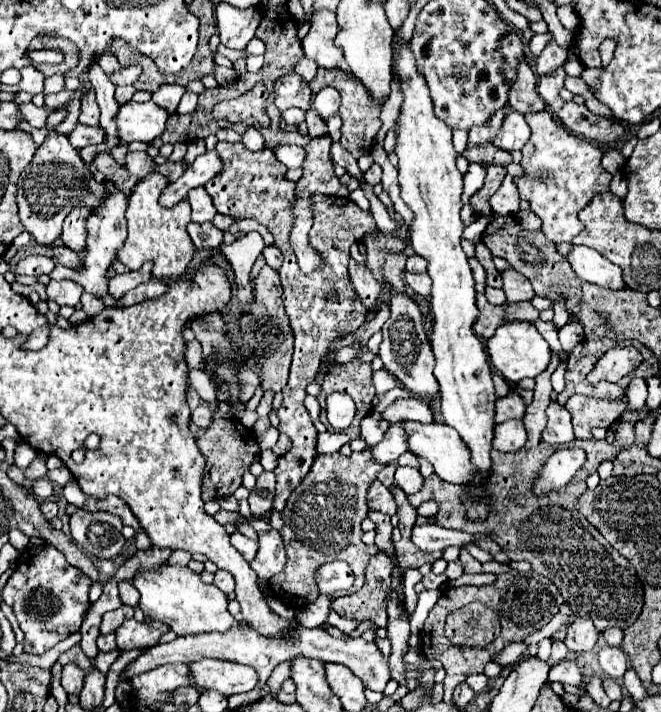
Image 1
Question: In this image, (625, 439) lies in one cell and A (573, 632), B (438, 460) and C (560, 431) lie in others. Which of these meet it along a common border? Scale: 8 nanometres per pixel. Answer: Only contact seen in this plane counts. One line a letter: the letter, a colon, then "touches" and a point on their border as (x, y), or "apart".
A: touches (592, 620)
B: touches (448, 481)
C: touches (544, 427)

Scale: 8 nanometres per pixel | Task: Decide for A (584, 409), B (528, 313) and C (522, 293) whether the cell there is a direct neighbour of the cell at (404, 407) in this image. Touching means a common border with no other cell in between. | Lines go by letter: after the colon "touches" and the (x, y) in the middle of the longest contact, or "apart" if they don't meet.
A: apart
B: apart
C: apart

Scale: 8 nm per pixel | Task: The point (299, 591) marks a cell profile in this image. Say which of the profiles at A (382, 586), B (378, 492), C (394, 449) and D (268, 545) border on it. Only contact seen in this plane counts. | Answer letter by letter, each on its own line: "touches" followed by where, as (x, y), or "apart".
A: touches (364, 579)
B: touches (366, 494)
C: touches (373, 457)
D: touches (286, 557)

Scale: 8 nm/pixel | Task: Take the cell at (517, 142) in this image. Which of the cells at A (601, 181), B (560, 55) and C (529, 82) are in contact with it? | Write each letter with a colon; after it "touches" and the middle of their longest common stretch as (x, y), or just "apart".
A: touches (530, 131)
B: apart
C: touches (517, 111)

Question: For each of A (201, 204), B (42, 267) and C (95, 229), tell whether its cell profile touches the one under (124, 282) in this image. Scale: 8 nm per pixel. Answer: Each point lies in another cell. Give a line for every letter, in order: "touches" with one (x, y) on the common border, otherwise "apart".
A: apart
B: apart
C: touches (109, 284)

